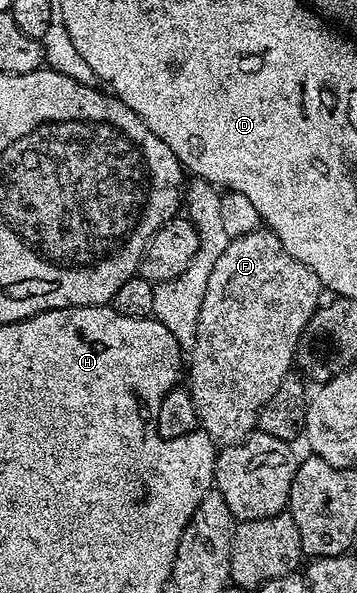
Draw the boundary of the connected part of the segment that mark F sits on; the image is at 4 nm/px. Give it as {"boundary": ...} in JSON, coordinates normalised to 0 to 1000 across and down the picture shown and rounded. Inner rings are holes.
{"boundary":[[[725,386],[669,403],[647,403],[644,411],[627,420],[627,427],[616,427],[616,433],[605,433],[605,447],[594,447],[594,454],[583,460],[583,481],[571,487],[571,514],[560,521],[560,541],[549,555],[549,582],[527,599],[527,639],[532,632],[527,658],[555,698],[563,725],[597,740],[613,755],[647,754],[683,744],[697,737],[700,728],[720,722],[728,690],[739,690],[739,681],[762,669],[762,663],[773,663],[784,642],[796,642],[801,631],[826,617],[835,578],[846,573],[846,558],[857,551],[857,543],[891,523],[896,516],[891,503],[899,497],[908,497],[908,486],[885,467],[885,460],[874,460],[874,454],[863,454],[863,447],[829,440],[829,433],[818,433],[796,420],[796,413],[784,413],[784,406],[754,386]]]}

